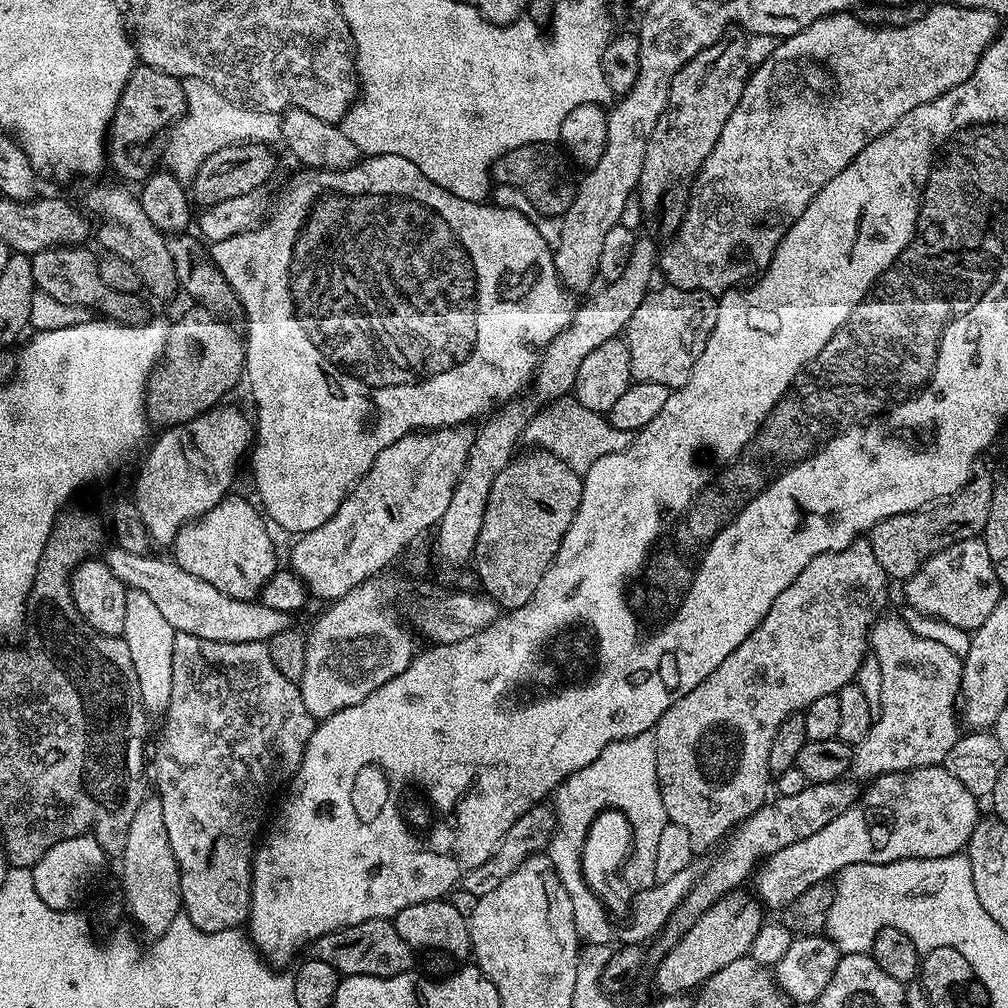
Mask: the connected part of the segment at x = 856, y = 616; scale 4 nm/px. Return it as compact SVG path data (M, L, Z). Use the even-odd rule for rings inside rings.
M858 538L842 550L827 552L814 558L810 562L810 566L806 566L806 570L802 570L802 574L798 574L798 578L794 578L794 582L790 582L790 586L786 586L786 590L782 590L782 594L778 594L778 598L774 598L774 606L770 606L766 618L762 618L762 622L749 634L746 642L742 642L742 646L738 646L738 650L734 650L730 654L730 658L726 658L726 662L722 662L722 666L718 666L718 670L714 670L714 674L710 674L710 678L706 678L698 686L694 686L694 690L690 690L690 694L678 698L678 702L674 702L666 710L666 714L662 714L662 718L654 729L656 773L660 779L662 806L669 821L682 826L682 830L686 830L686 834L690 834L693 853L700 854L707 848L714 847L720 839L723 841L733 829L743 823L746 818L754 815L769 799L770 742L774 738L774 734L778 734L778 726L782 726L782 722L786 722L786 718L803 713L804 709L810 706L810 702L823 698L826 694L836 694L842 686L855 681L865 656L870 652L868 634L872 631L872 624L885 611L884 603L888 600L888 584L890 585L890 578L882 570L882 566L878 566L872 545L867 539Z

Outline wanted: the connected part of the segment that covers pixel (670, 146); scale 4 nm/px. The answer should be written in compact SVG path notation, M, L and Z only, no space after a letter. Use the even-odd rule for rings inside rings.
M725 34L694 54L694 58L690 58L690 62L674 74L666 110L662 110L662 118L658 118L658 126L654 126L650 142L646 142L638 199L644 210L664 207L660 224L668 234L680 227L685 210L682 197L691 189L710 150L714 150L714 142L718 142L722 126L726 126L734 106L738 106L742 98L744 85L748 83L748 41L743 35L732 35ZM679 200L680 204L676 204Z

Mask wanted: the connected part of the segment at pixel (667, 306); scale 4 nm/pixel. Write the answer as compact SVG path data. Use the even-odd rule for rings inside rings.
M653 287L630 318L622 339L630 350L633 381L654 382L669 390L681 388L694 370L694 362L706 350L706 342L718 318L718 300L711 292Z

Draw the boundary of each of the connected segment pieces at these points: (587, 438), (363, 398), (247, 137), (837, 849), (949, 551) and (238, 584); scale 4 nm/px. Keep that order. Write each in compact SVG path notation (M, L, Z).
M561 398L555 402L549 403L542 407L540 413L538 411L531 417L522 434L521 441L530 448L539 448L546 452L552 452L562 462L566 462L566 466L570 466L570 470L581 474L588 472L590 466L594 466L594 462L598 462L598 458L602 458L606 454L614 454L618 450L626 450L634 439L633 433L626 430L618 430L608 420L607 415L595 412L594 410L586 410L586 406L582 406L574 398Z
M398 154L364 156L357 160L354 166L343 168L341 172L338 170L326 170L325 168L308 168L307 170L300 171L304 172L298 173L285 186L284 193L277 198L276 209L273 210L272 217L269 218L268 216L263 222L256 224L255 227L246 232L234 234L233 237L226 238L224 241L213 243L210 248L218 270L222 270L226 282L230 282L234 294L240 300L242 316L248 319L248 336L246 332L246 339L244 340L244 376L246 377L246 384L248 382L249 390L252 391L252 400L256 403L254 443L250 448L250 460L252 456L252 480L256 483L257 494L260 495L258 504L262 509L263 515L273 525L276 523L278 527L285 528L288 532L296 532L295 534L318 530L318 526L322 526L322 522L330 522L330 518L338 510L338 506L342 506L342 502L348 496L350 489L368 473L374 458L378 458L378 454L382 454L382 450L386 450L386 446L398 442L398 438L409 436L411 432L417 430L464 426L472 422L475 416L487 417L493 410L515 401L519 397L516 395L524 387L528 388L533 383L544 349L556 335L563 331L568 324L572 323L573 312L578 307L577 301L572 301L575 300L573 293L569 292L560 282L560 275L556 272L556 261L553 249L550 247L550 240L548 244L547 238L516 208L499 208L498 205L492 204L493 202L458 198L454 194L450 194L450 190L442 190L442 186L430 182L430 178L426 178L426 174L422 174L422 170L418 170L418 166L414 166L414 162L410 162L406 158L398 158Z
M185 77L181 84L186 95L184 115L173 125L168 144L165 143L162 160L165 167L183 184L191 183L206 158L225 146L242 143L262 143L274 146L281 141L281 115L242 105L216 90L210 82Z
M943 766L934 768L912 768L909 772L888 772L884 776L875 777L874 782L859 793L855 804L852 804L834 822L822 826L818 834L810 834L802 842L794 842L794 846L786 846L778 850L778 854L768 857L759 865L755 873L756 892L761 905L765 909L782 910L798 894L810 890L810 886L831 881L846 866L855 864L889 864L899 860L917 860L918 858L946 858L963 853L968 847L982 813L978 798L950 774Z
M980 538L954 542L938 550L919 572L903 581L902 588L908 599L907 607L918 610L933 621L941 620L952 628L967 630L980 628L994 611L994 606L998 606L1002 595L998 574L994 574L994 562L990 562L990 553Z
M236 494L229 495L207 514L187 524L170 546L176 564L182 566L186 574L210 582L214 590L222 590L222 594L230 594L230 598L251 602L259 597L268 579L278 571L269 525L261 509L253 501L252 504L248 500L239 500Z

